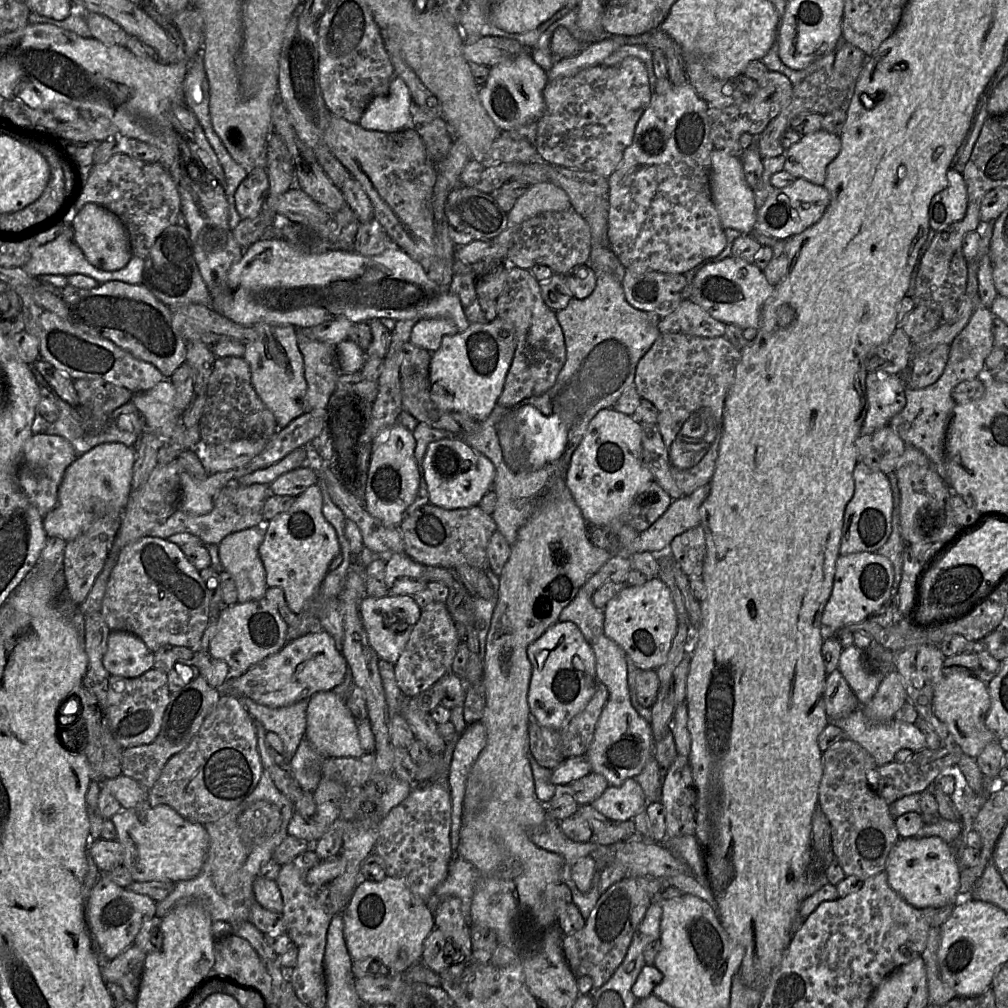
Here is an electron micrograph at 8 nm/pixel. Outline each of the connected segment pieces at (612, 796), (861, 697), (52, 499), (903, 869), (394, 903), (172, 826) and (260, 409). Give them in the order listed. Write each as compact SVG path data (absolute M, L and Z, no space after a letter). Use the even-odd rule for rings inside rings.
M631 777L620 786L609 785L591 805L610 821L625 821L633 819L646 803L640 784Z
M854 644L842 650L838 669L857 697L860 706L865 706L871 701L884 678L867 668L864 651Z
M34 434L24 444L21 461L15 471L15 479L43 518L57 505L60 483L67 468L76 458L71 442L54 434Z
M938 836L900 838L889 853L884 871L891 888L916 908L956 904L961 867L951 845Z
M388 875L377 882L360 879L342 918L352 960L378 959L389 968L390 974L402 974L422 962L424 941L436 927L427 902L417 897L404 880Z
M139 805L134 808L121 809L110 821L117 831L117 841L124 850L123 866L126 867L134 882L172 882L190 880L199 875L209 847L209 835L201 824L193 823L167 805L151 807Z
M216 357L208 380L206 405L199 423L201 439L208 444L223 444L236 440L266 439L278 431L278 424L273 413L265 406L257 395L251 378L251 369L244 357Z

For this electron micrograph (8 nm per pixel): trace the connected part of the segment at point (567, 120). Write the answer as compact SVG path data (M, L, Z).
M636 57L548 81L543 90L545 112L537 123L536 149L547 163L607 178L620 164L653 95L647 69Z

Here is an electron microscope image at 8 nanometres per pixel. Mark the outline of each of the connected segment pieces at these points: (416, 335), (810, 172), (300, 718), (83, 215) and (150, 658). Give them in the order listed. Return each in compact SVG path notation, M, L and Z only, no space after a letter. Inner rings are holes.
M424 318L416 321L409 341L433 353L439 349L445 336L454 335L457 332L459 331L451 318Z
M823 129L803 135L784 153L784 170L796 179L824 185L828 165L841 150L841 137Z
M249 698L240 700L247 712L264 727L266 732L273 732L279 736L284 746L283 756L289 766L291 758L305 736L309 699L279 708L260 705Z
M87 203L75 214L71 225L76 243L96 268L104 271L120 270L130 261L133 253L128 230L110 210L95 203Z
M111 632L103 657L103 666L111 676L127 679L140 677L154 667L154 653L136 635Z

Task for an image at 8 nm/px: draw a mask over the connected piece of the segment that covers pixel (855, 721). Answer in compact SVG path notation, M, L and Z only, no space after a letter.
M860 707L849 716L838 720L830 720L830 723L841 728L848 740L852 740L862 746L872 756L878 767L895 761L896 753L903 748L913 752L927 748L926 737L915 723L907 723L896 719L884 723L870 722Z

